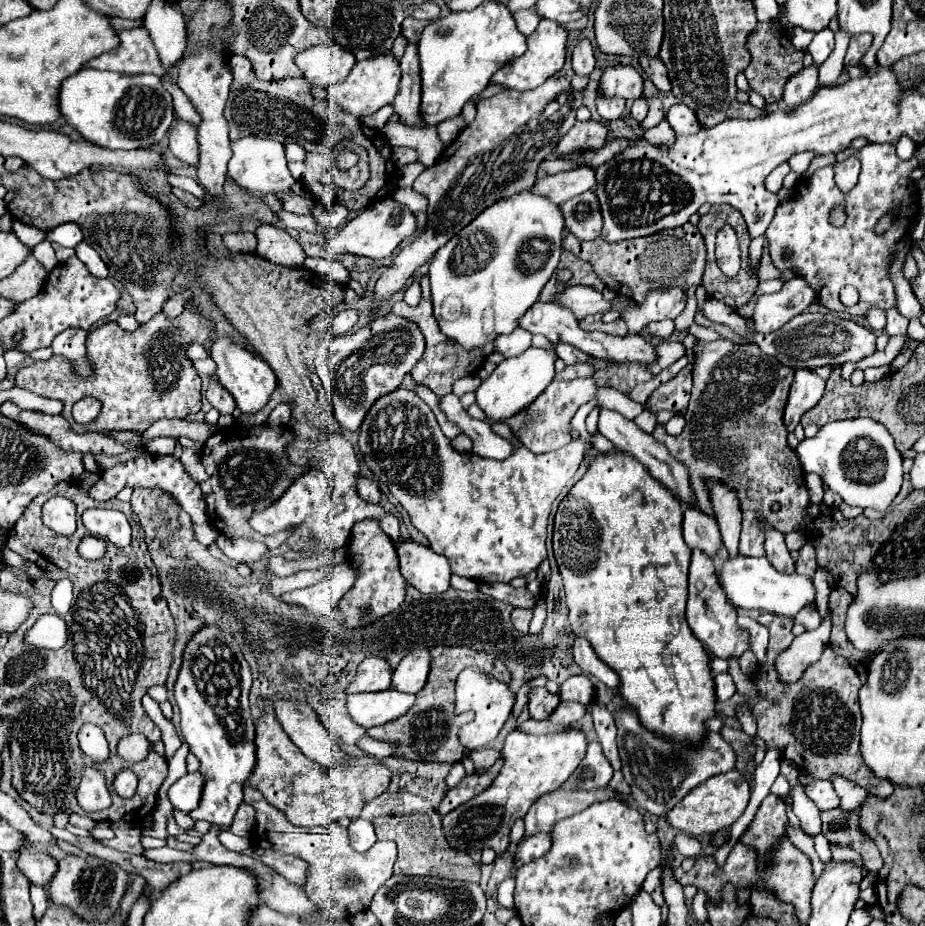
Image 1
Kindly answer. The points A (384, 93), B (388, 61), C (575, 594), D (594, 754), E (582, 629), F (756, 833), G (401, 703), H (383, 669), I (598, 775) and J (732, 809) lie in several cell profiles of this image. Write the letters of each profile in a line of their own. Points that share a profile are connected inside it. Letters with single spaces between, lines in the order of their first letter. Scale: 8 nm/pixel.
A B
C E
D I
F
G
H
J

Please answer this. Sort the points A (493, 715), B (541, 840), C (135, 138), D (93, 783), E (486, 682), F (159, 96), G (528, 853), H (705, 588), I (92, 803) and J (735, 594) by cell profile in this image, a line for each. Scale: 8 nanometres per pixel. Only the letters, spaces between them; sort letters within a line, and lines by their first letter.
A E
B G
C F
D I
H
J

